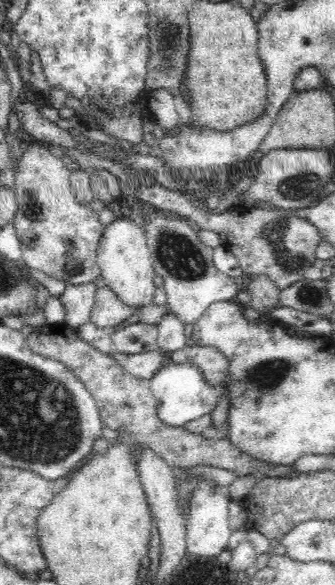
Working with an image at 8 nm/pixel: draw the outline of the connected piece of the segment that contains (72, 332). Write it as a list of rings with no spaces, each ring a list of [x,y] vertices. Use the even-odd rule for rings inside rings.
[[[44,324],[34,328],[26,340],[32,352],[38,352],[52,360],[63,362],[74,371],[74,375],[95,398],[104,426],[112,430],[124,430],[130,433],[139,444],[150,446],[156,455],[162,457],[168,467],[178,471],[179,468],[205,465],[232,471],[236,476],[256,475],[266,478],[296,478],[300,476],[293,465],[272,465],[258,461],[248,454],[238,451],[228,440],[214,437],[206,439],[200,434],[192,434],[184,427],[168,427],[158,418],[151,382],[140,379],[126,372],[110,355],[98,351],[88,342],[78,337],[77,329],[66,324],[58,326]]]

